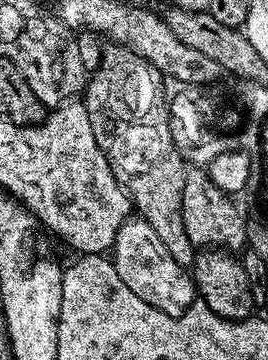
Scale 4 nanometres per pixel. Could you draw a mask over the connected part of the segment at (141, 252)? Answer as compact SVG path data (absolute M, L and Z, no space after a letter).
M130 217L120 226L110 258L116 264L118 277L122 277L122 281L130 285L130 290L142 297L142 301L154 305L154 309L162 309L162 313L177 316L197 302L198 292L193 276L185 267L178 265L174 257L170 257L166 245L162 245L158 233L150 229L145 219Z

